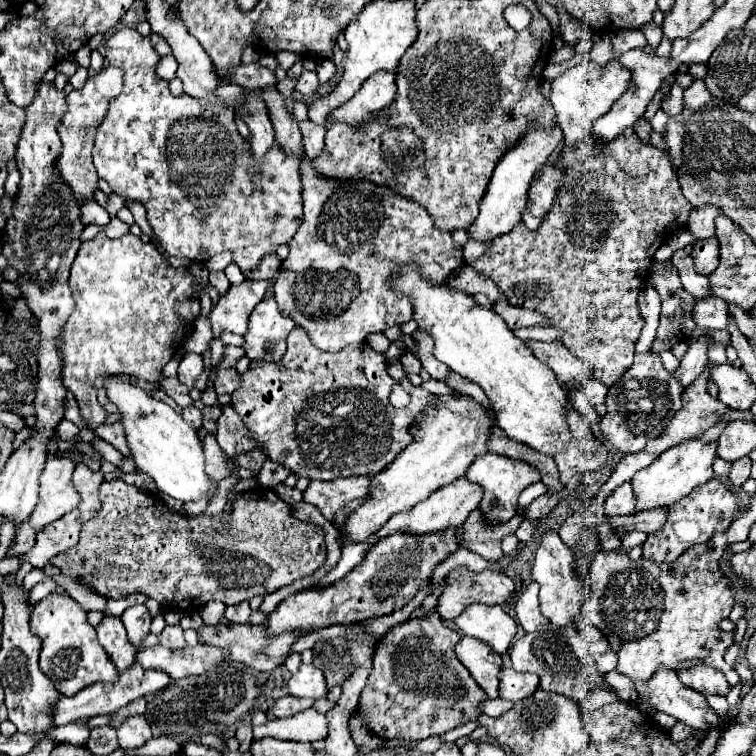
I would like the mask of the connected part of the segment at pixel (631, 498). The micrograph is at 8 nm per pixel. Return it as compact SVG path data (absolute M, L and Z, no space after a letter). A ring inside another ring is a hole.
M625 482L619 488L615 488L611 492L611 496L607 496L607 500L605 500L607 516L617 516L619 510L627 510L627 512L635 510L635 492L633 492L631 482Z

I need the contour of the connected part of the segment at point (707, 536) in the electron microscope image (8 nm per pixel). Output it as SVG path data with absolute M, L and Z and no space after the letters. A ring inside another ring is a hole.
M713 478L697 488L691 490L689 496L675 502L667 508L667 522L661 530L651 532L647 540L643 542L643 558L653 562L673 562L677 560L687 548L695 544L703 544L711 540L717 532L727 532L735 516L743 510L739 492L731 490L727 484L723 484L719 478Z

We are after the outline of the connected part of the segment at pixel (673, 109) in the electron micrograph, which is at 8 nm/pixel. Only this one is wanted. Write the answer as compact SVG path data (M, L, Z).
M674 83L667 97L662 100L661 108L663 108L669 116L676 116L684 110L685 102L683 93L684 89L681 88L681 86L677 86L677 83Z

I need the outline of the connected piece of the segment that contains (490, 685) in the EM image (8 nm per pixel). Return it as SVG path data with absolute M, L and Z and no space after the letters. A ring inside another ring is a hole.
M461 636L455 644L459 662L471 672L475 682L485 690L489 698L497 698L497 674L501 670L501 656L487 644L473 636Z

